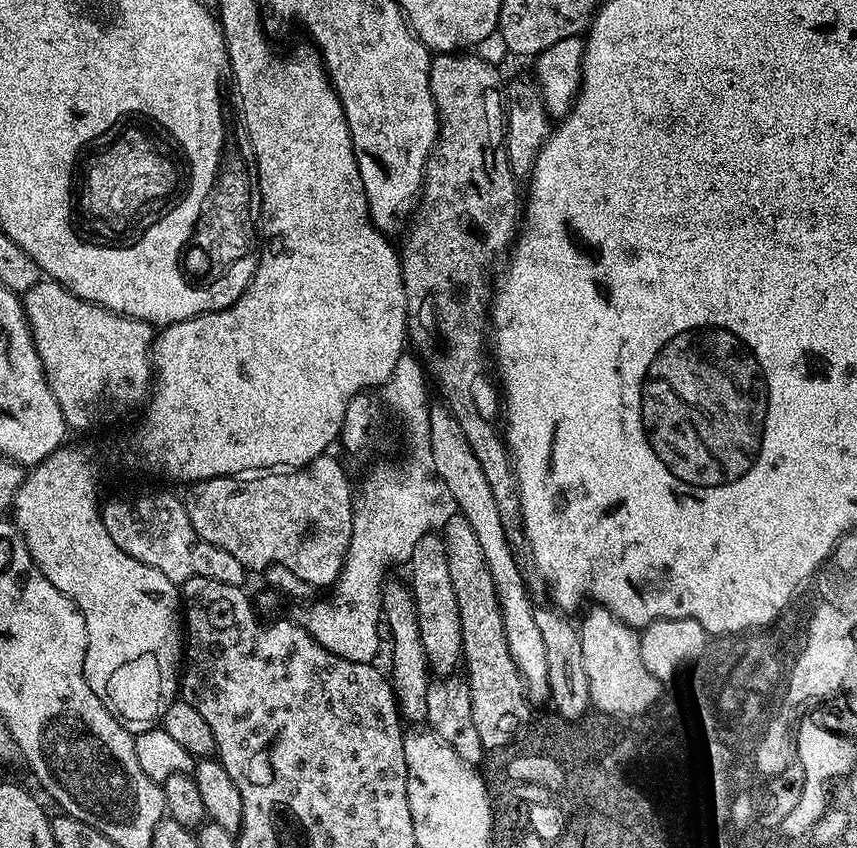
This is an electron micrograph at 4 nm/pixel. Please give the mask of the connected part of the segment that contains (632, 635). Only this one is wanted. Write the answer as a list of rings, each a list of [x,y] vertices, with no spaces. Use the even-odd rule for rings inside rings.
[[[597,604],[592,608],[579,625],[582,658],[590,682],[591,707],[597,713],[610,715],[613,711],[636,712],[652,700],[661,699],[664,686],[642,662],[639,633],[617,619],[608,608]]]

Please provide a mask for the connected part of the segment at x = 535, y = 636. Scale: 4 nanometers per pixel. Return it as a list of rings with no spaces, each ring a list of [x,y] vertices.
[[[430,407],[430,454],[434,454],[434,470],[438,470],[438,478],[442,478],[450,494],[454,494],[459,515],[470,522],[470,528],[478,538],[478,546],[482,546],[484,561],[490,570],[490,578],[494,578],[500,599],[506,644],[510,646],[520,677],[524,679],[524,691],[533,705],[543,706],[550,699],[550,682],[546,674],[546,645],[542,642],[538,622],[534,622],[536,608],[528,597],[520,564],[512,553],[513,545],[504,533],[498,502],[494,502],[494,490],[490,490],[490,482],[486,482],[486,474],[482,474],[478,458],[474,450],[470,450],[470,442],[466,442],[466,434],[462,434],[462,426],[458,426],[458,418],[454,418],[449,408]]]

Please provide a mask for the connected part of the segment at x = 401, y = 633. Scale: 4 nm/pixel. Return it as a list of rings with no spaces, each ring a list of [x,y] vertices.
[[[389,579],[382,588],[382,620],[386,632],[392,635],[392,672],[390,683],[396,694],[396,705],[400,707],[405,721],[427,721],[426,698],[430,687],[430,669],[426,650],[422,646],[422,634],[418,628],[418,614],[414,606],[411,587],[407,583]]]

